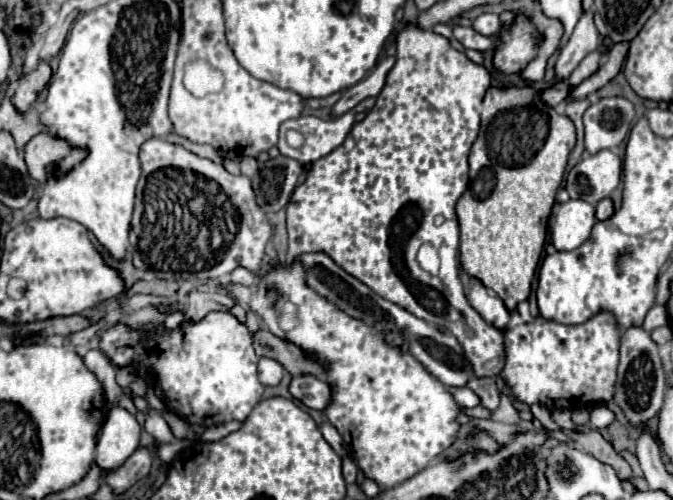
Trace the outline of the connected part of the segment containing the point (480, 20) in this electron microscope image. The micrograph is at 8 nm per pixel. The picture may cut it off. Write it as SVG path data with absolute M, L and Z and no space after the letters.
M481 14L473 20L471 28L483 36L495 36L499 32L499 16L497 14Z

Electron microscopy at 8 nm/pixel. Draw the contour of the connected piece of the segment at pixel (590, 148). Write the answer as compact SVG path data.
M621 96L601 98L591 104L583 116L587 152L597 154L599 150L619 146L629 134L633 118L633 104Z

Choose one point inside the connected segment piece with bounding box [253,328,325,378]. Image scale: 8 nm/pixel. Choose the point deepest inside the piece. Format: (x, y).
(266, 344)

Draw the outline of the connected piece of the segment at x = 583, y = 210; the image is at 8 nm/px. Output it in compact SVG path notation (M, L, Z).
M569 200L565 204L557 204L551 218L553 246L557 250L575 250L589 238L595 222L595 206L585 204L585 200Z

